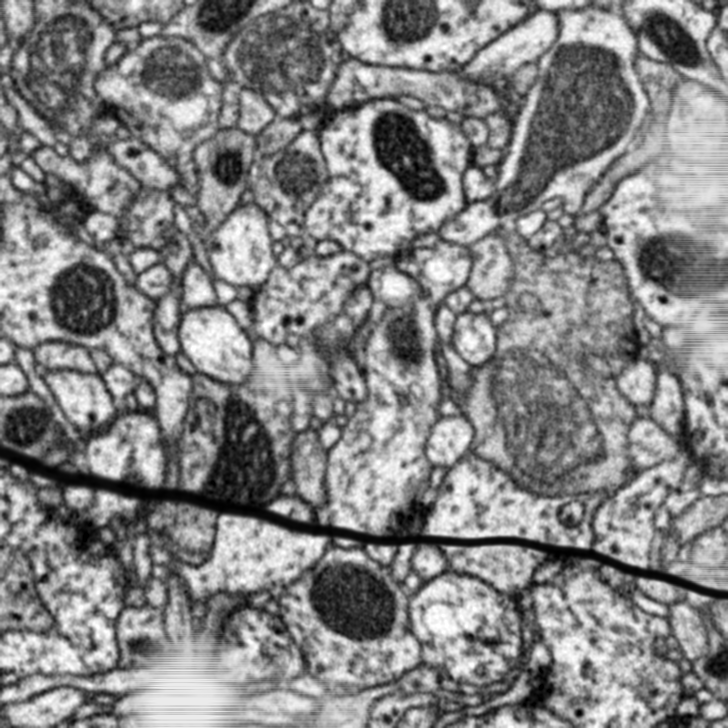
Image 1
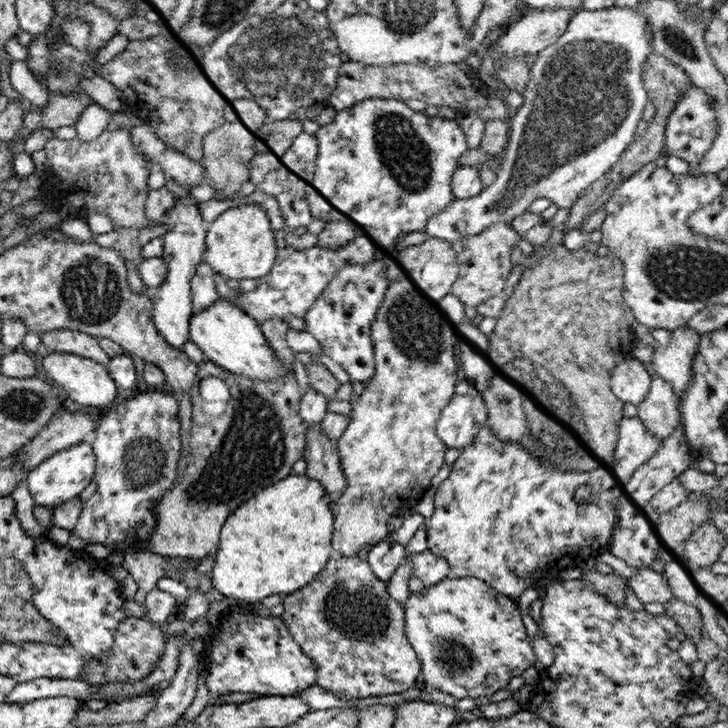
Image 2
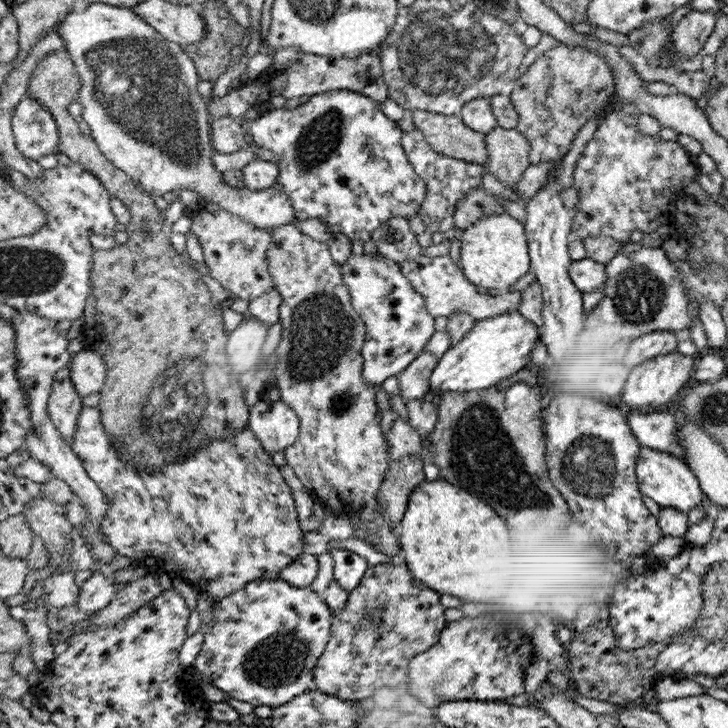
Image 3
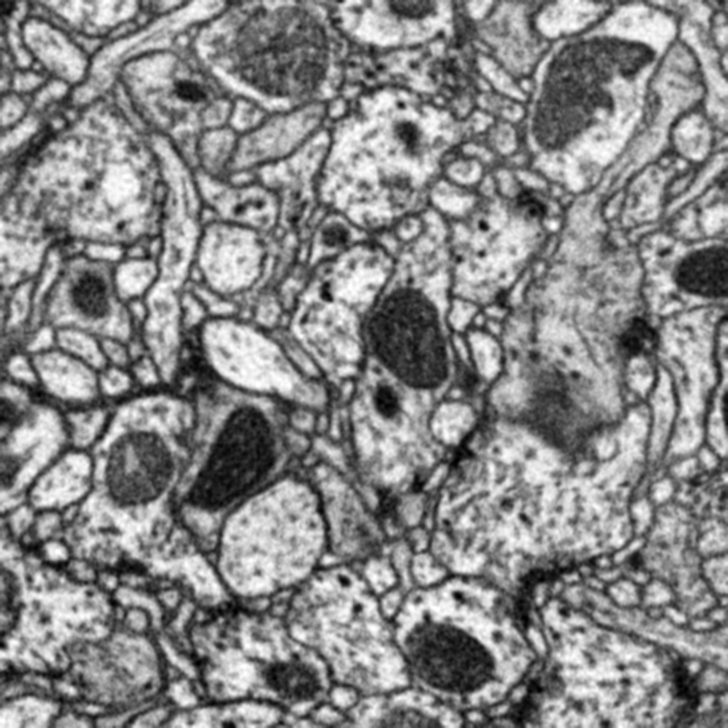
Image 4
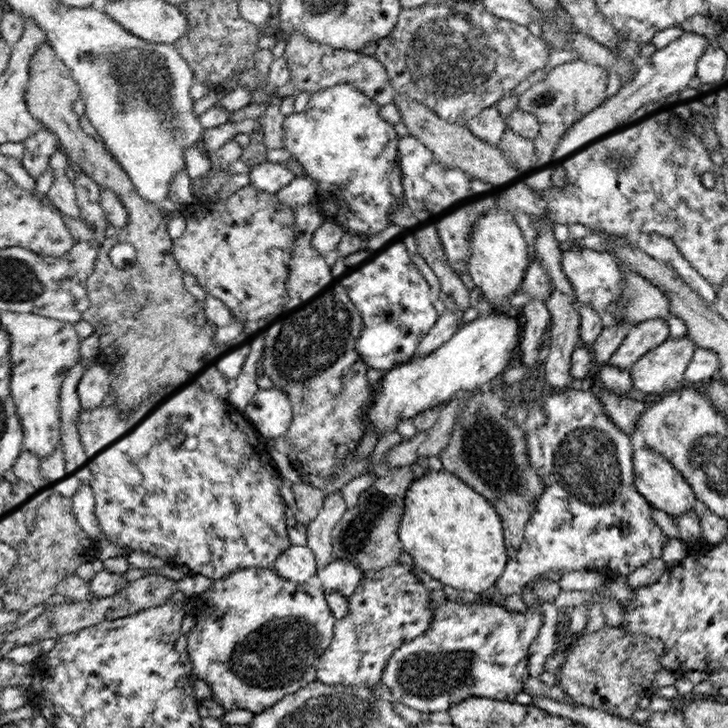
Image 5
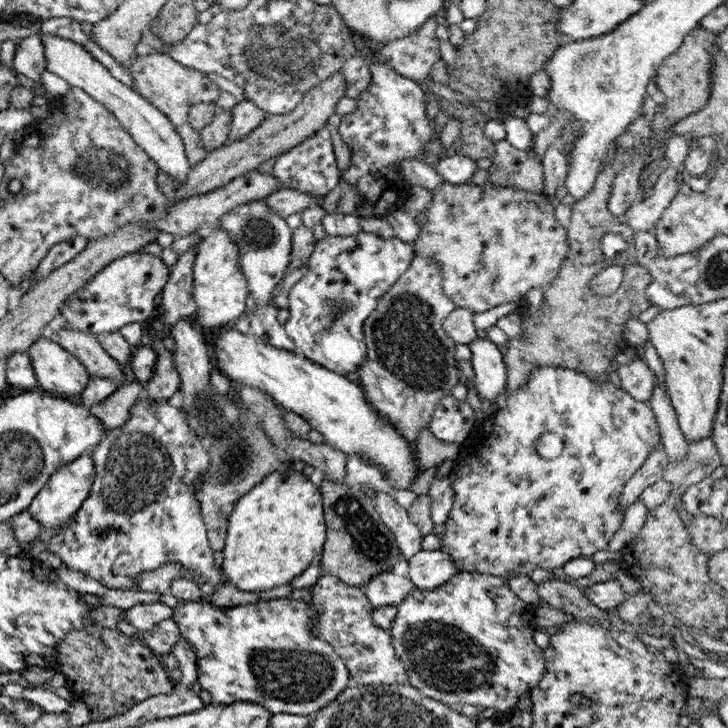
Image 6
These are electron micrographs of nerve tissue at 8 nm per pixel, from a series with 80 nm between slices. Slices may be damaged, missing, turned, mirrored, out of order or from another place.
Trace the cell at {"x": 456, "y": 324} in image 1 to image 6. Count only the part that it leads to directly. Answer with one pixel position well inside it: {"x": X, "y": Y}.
{"x": 489, "y": 370}

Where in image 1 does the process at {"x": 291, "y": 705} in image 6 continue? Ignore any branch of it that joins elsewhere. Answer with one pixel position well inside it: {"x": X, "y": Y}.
{"x": 255, "y": 646}

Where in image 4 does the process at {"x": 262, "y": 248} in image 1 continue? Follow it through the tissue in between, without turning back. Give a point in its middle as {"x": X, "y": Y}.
{"x": 230, "y": 256}

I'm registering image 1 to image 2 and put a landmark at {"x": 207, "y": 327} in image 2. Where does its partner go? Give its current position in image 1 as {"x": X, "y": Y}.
{"x": 200, "y": 339}

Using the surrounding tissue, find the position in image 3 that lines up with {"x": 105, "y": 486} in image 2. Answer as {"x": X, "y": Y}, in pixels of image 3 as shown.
{"x": 626, "y": 490}

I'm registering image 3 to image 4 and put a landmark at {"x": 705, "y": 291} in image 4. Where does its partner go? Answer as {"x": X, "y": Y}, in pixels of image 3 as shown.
{"x": 22, "y": 291}

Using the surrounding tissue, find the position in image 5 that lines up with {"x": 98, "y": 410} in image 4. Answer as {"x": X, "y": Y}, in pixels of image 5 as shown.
{"x": 626, "y": 404}

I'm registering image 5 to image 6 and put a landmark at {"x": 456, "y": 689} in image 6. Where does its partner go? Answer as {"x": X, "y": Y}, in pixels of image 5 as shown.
{"x": 268, "y": 685}

